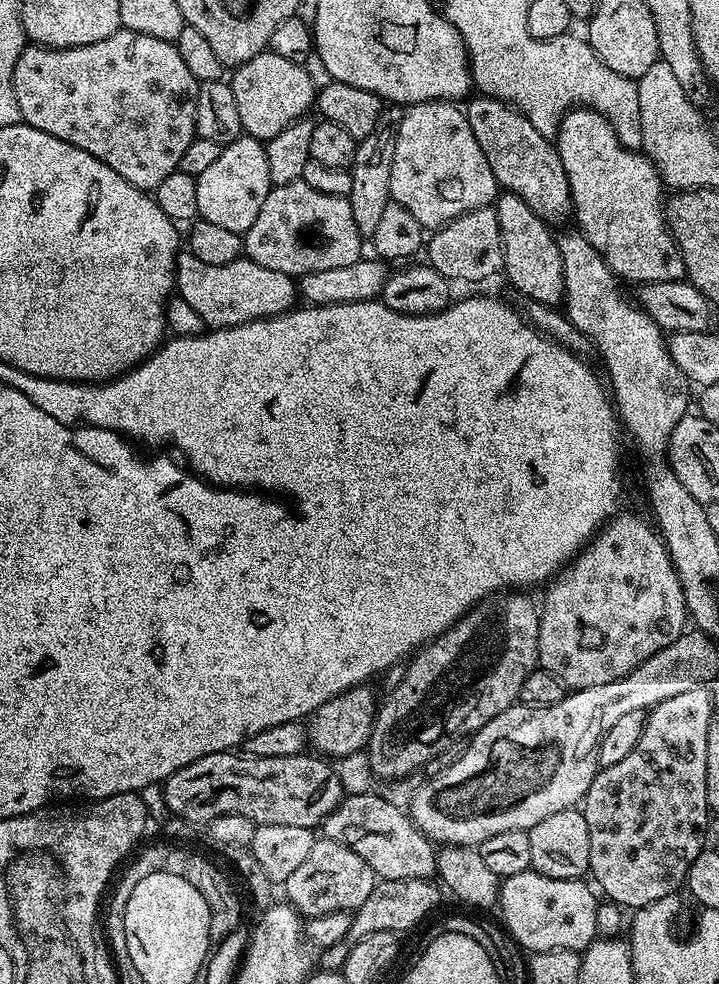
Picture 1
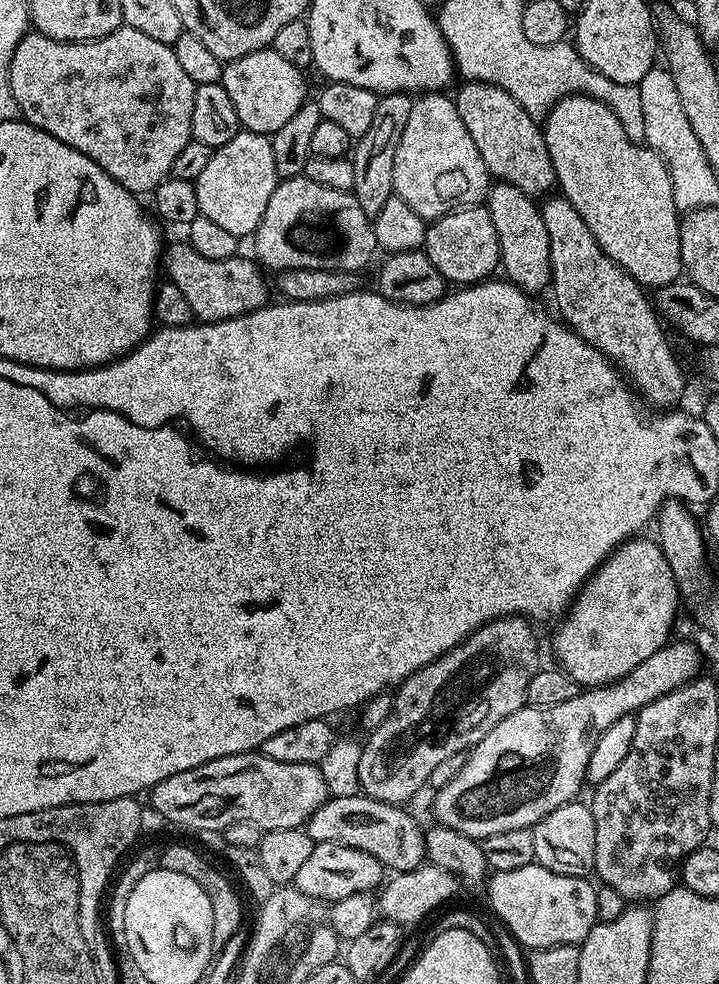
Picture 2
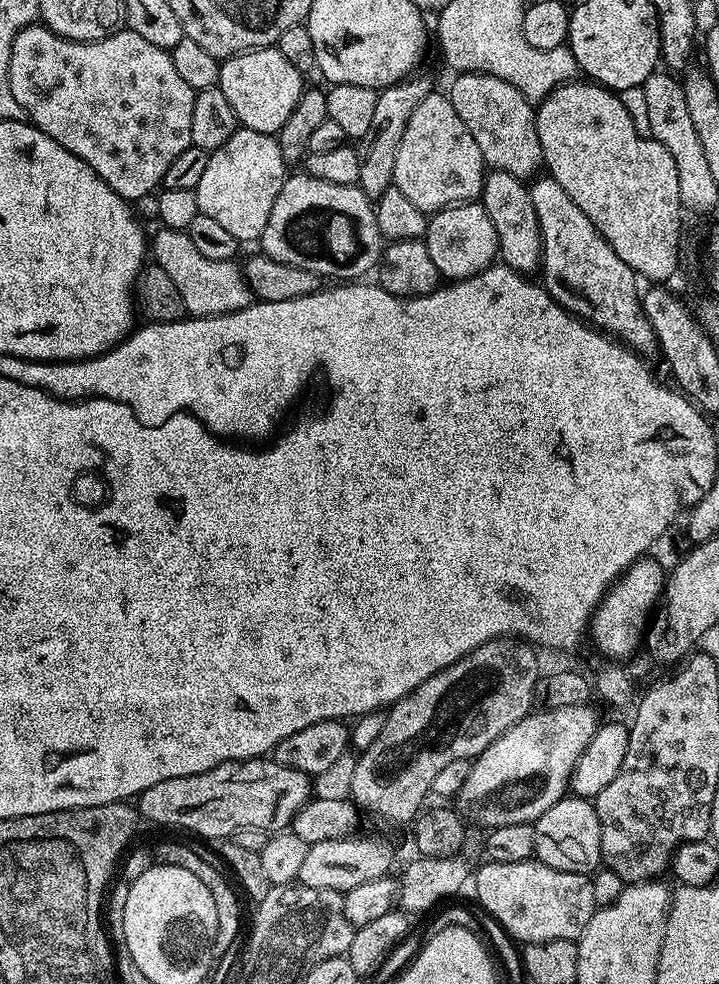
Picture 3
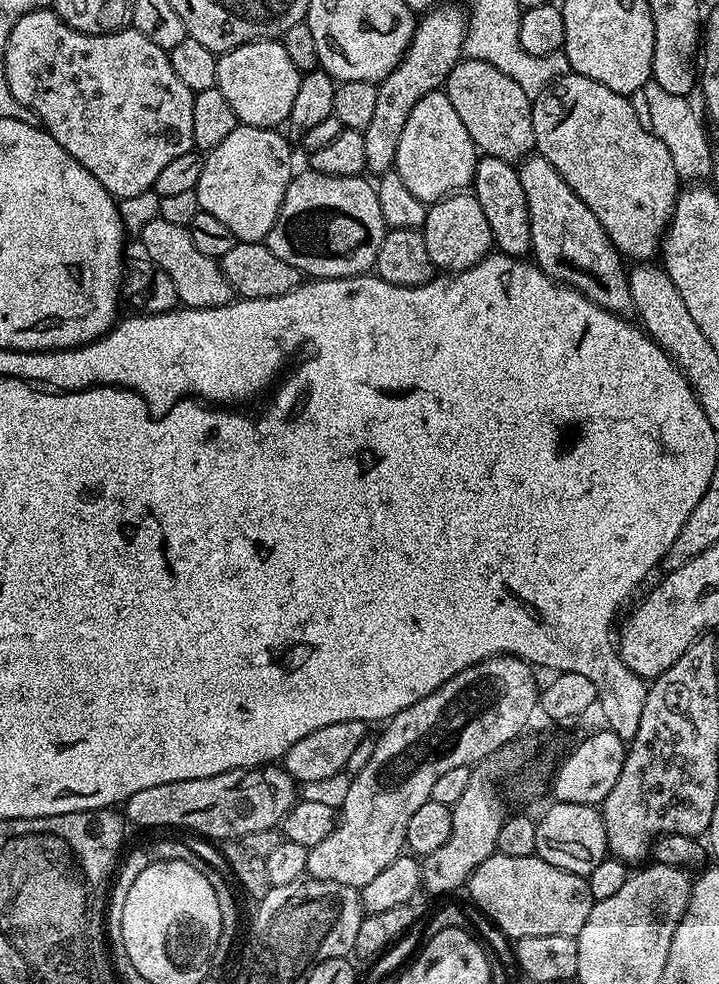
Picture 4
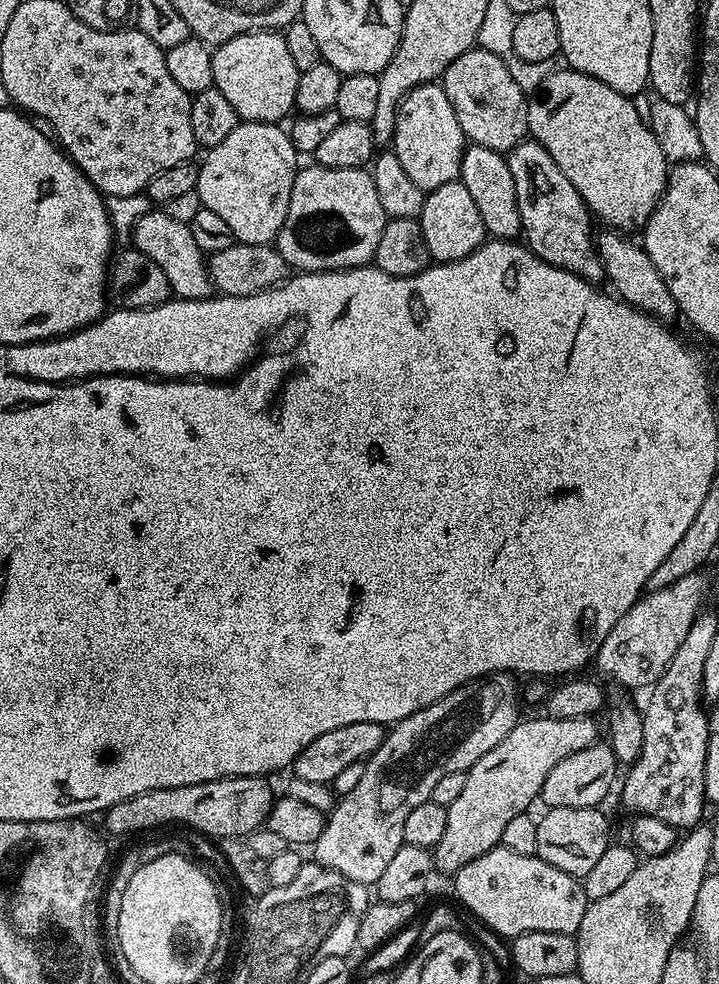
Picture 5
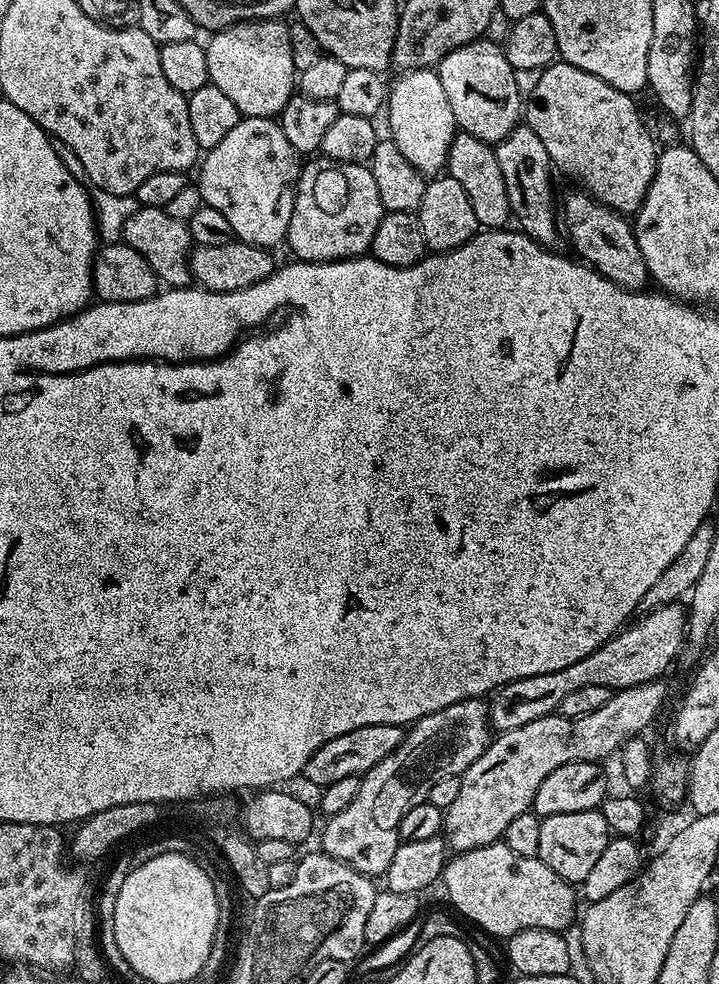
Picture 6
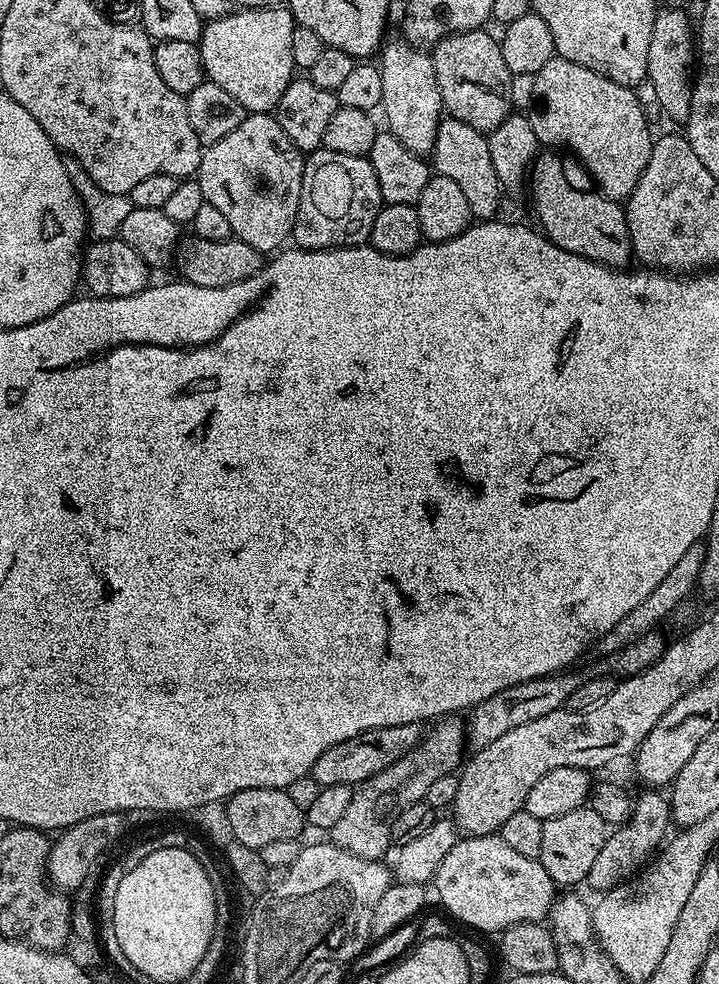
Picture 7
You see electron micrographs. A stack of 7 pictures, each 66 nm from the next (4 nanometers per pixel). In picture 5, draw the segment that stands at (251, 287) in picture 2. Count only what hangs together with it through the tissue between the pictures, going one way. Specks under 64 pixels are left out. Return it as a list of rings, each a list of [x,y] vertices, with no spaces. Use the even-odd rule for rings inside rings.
[[[151,210],[143,214],[134,225],[132,244],[137,252],[146,254],[146,258],[150,258],[150,262],[154,262],[162,270],[162,274],[166,274],[166,282],[170,282],[173,297],[207,300],[213,295],[206,253],[200,249],[198,242],[194,242],[194,234],[186,222],[178,222],[162,210]]]

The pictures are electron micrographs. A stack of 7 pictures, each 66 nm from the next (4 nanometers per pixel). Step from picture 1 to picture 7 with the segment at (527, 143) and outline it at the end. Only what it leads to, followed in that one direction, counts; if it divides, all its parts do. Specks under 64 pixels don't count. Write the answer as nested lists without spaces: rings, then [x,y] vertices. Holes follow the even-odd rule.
[[[488,30],[454,32],[438,41],[431,49],[430,55],[438,78],[438,90],[442,94],[442,102],[447,115],[451,119],[466,122],[470,126],[474,126],[474,130],[487,134],[494,131],[513,111],[512,95],[510,94],[513,74],[502,59],[499,39],[495,35],[492,37]]]

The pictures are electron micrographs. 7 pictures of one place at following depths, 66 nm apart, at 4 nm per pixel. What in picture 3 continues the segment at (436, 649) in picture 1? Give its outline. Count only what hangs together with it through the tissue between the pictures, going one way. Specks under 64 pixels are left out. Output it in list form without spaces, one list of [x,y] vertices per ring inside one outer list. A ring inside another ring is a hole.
[[[519,638],[491,640],[458,658],[438,674],[426,678],[410,694],[406,694],[387,709],[385,726],[374,738],[368,749],[355,757],[354,782],[351,801],[357,809],[369,812],[388,824],[407,825],[421,811],[424,799],[429,799],[434,777],[442,766],[457,758],[475,760],[501,736],[506,729],[514,726],[522,717],[533,711],[536,698],[536,683],[540,681],[542,669],[536,657],[537,649]]]

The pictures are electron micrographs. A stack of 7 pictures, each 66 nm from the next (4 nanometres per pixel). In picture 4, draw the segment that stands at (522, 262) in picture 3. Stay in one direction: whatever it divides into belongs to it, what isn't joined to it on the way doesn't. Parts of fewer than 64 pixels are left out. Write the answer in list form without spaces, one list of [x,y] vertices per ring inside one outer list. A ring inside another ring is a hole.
[[[481,155],[476,162],[470,191],[475,196],[478,206],[482,206],[486,222],[490,222],[490,234],[495,247],[507,256],[527,257],[532,250],[530,214],[517,165],[502,158]]]

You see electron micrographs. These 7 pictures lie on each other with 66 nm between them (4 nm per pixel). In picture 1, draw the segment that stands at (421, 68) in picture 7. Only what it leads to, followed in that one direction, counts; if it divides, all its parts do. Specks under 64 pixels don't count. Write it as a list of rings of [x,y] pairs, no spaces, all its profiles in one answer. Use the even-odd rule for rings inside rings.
[[[431,100],[421,104],[409,104],[403,109],[400,123],[396,125],[394,162],[390,162],[390,194],[397,204],[406,206],[421,228],[435,230],[470,210],[487,208],[498,195],[498,185],[474,130],[470,130],[465,109],[446,100]]]

